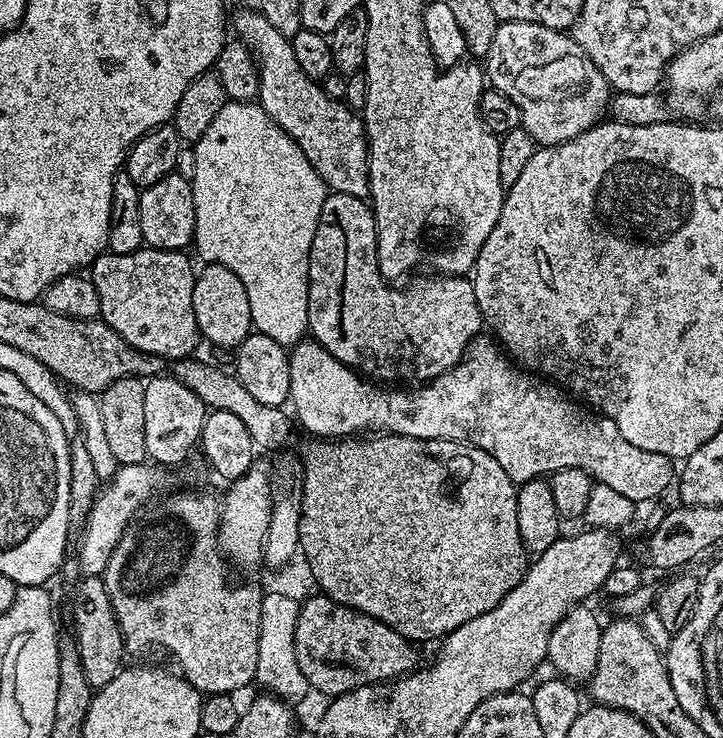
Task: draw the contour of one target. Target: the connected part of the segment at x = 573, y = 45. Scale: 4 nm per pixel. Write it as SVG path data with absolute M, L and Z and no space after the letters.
M506 20L496 25L494 42L486 57L486 80L493 89L510 98L520 111L520 123L537 145L565 144L605 119L610 108L610 89L604 75L590 62L578 42L567 31L534 22Z

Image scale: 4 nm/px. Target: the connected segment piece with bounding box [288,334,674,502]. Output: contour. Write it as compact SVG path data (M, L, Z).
M477 336L464 359L446 370L446 374L419 386L404 387L377 386L354 369L338 362L338 358L334 358L334 354L330 354L330 350L322 347L317 340L302 339L291 345L288 354L288 399L291 411L299 427L301 424L308 434L316 438L352 438L357 434L367 433L364 432L367 428L376 428L372 430L380 434L409 436L419 440L457 440L463 444L472 444L475 448L486 450L486 454L498 458L498 466L502 466L502 470L510 474L517 486L547 477L558 470L573 468L586 470L586 474L590 474L593 481L610 486L618 490L618 494L637 502L659 501L662 497L660 495L671 484L673 487L674 462L669 456L654 454L650 450L638 450L638 446L622 438L622 430L618 430L618 426L614 426L610 418L593 414L575 399L564 400L565 393L555 383L536 374L525 374L505 355L495 339L487 340L486 336Z

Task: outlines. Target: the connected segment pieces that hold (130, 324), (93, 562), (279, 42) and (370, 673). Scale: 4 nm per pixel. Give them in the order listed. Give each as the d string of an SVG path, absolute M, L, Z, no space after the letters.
M139 248L134 254L100 255L90 265L90 279L98 290L99 319L110 325L138 351L175 362L193 355L202 337L194 318L196 272L183 251Z
M152 462L121 464L111 480L101 487L92 512L88 515L88 523L82 529L84 541L80 544L80 566L84 576L103 577L110 562L110 554L114 554L114 546L118 546L122 534L141 511L139 508L163 486L164 472L163 467Z
M244 8L237 14L235 35L254 50L256 62L260 66L258 103L264 107L266 114L270 114L270 118L277 126L299 146L302 154L306 154L310 166L314 166L314 170L331 191L367 197L368 136L364 132L361 113L349 108L345 101L330 98L330 94L326 94L323 87L317 81L311 80L306 70L302 70L302 66L298 66L298 58L294 58L291 39L278 34L278 30L274 30L274 26L266 22L266 18L259 10L249 8Z
M315 595L301 603L294 632L298 665L313 693L335 698L367 684L383 684L417 671L417 645L413 641L358 610L334 602L329 596Z

